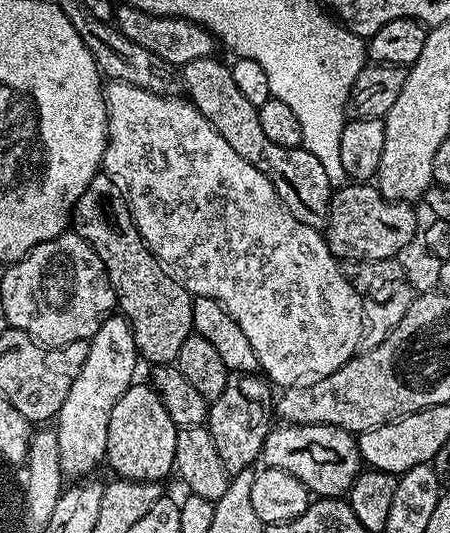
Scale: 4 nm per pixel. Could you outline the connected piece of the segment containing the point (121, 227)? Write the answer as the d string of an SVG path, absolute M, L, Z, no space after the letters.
M95 174L93 180L89 180L89 188L81 192L81 200L77 200L73 211L73 230L87 241L93 252L97 252L97 256L101 256L101 264L105 264L109 284L115 293L118 313L127 319L140 359L144 363L151 362L150 364L174 363L181 351L181 344L193 333L193 296L184 286L174 282L149 252L137 232L135 221L131 219L131 209L127 207L123 193L117 188L117 184L113 184L108 174Z

